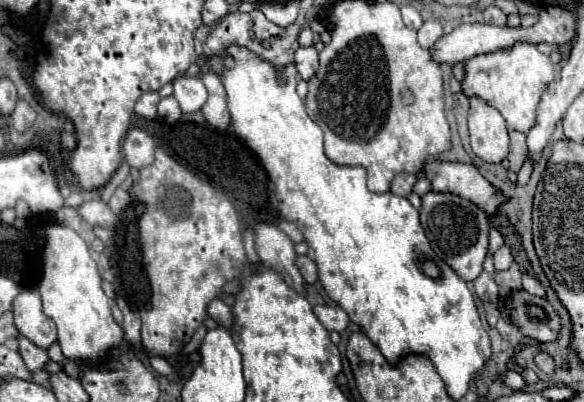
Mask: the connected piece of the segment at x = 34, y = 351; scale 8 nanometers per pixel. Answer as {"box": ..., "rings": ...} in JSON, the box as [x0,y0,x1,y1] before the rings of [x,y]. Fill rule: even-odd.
{"box":[18,338,50,372],"rings":[[[18,338],[18,350],[20,350],[20,356],[24,358],[30,372],[44,370],[46,362],[50,360],[48,352],[44,348],[38,348],[36,344],[32,344],[28,338]]]}

